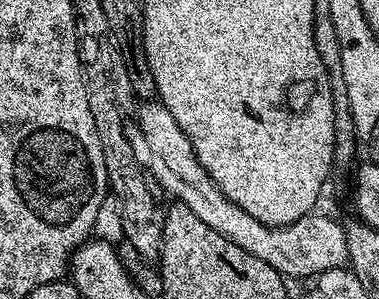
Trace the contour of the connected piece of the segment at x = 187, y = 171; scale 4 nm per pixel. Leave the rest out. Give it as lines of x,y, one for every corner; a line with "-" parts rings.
157,99
147,100
139,103
137,108
138,129
135,132
133,129
129,133
130,145
136,158
142,163
143,168
157,180
159,189
163,193
171,192
177,203
188,206
188,210
192,214
196,214
196,218
200,218
200,222
212,226
212,230
216,230
216,234
224,234
224,238
236,242
236,246
240,246
240,250
248,250
248,254
260,258
260,262
268,262
268,266
272,266
283,278
291,278
290,276
314,278
320,272
327,272
330,268
341,268
347,263
346,232
337,219
325,214
311,214
300,218
295,224
289,224
283,228
273,228
267,224
256,222
256,218
252,218
252,214
248,214
248,210
240,210
240,206
232,203
218,189
218,183
206,173
204,166
200,166
200,162
192,150
192,142
188,138
188,134
184,134
184,130
180,130
180,122
176,122
176,118
172,118
172,114
168,114
168,110
161,102

